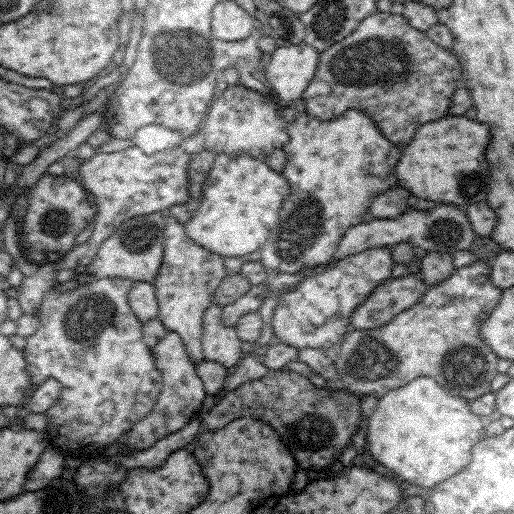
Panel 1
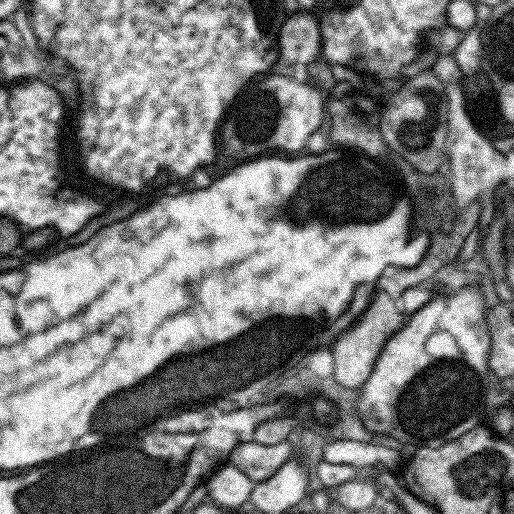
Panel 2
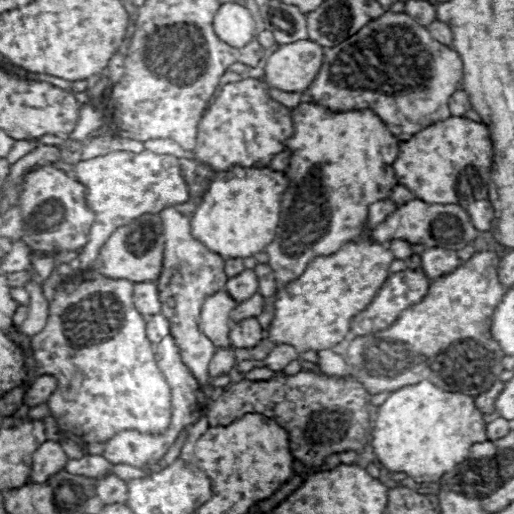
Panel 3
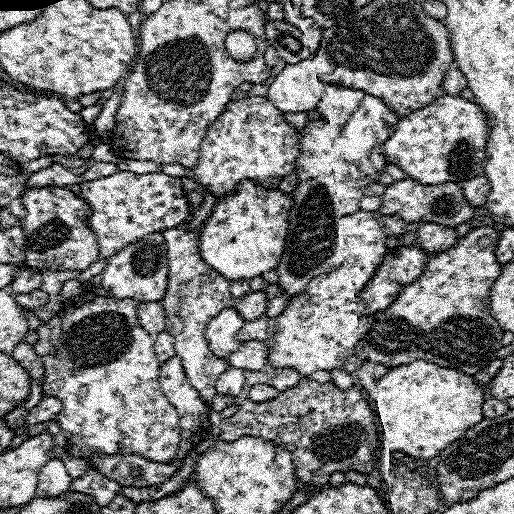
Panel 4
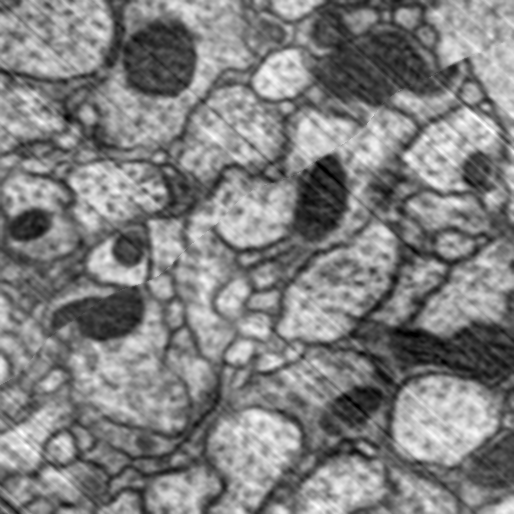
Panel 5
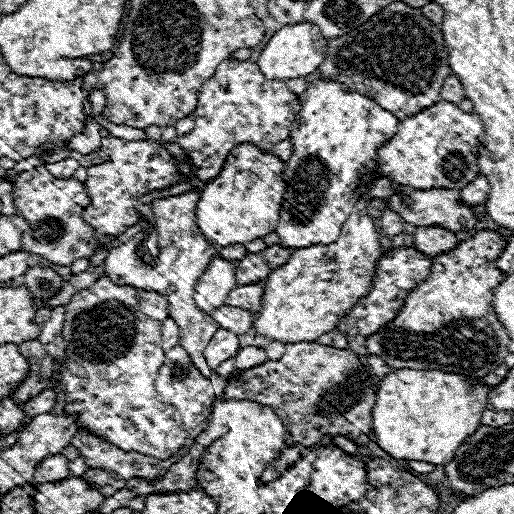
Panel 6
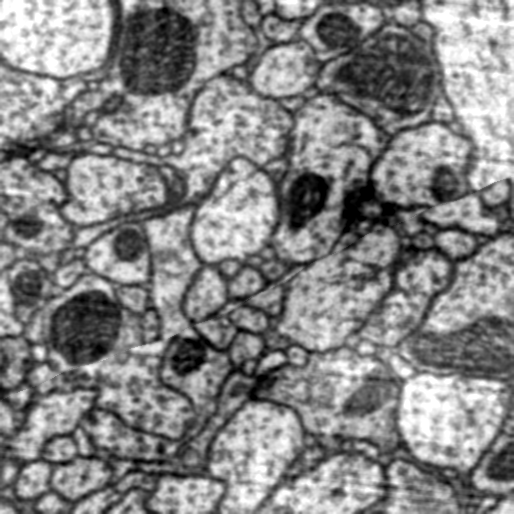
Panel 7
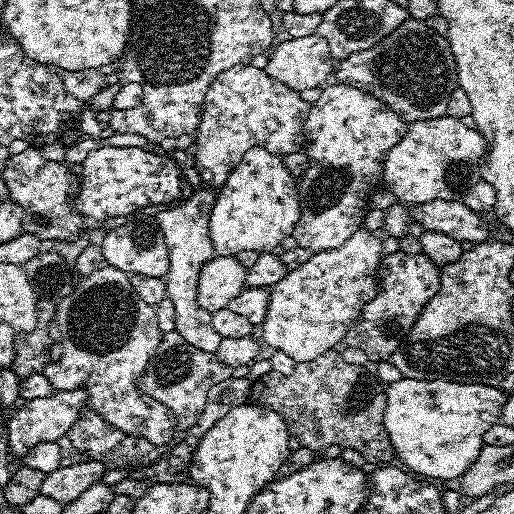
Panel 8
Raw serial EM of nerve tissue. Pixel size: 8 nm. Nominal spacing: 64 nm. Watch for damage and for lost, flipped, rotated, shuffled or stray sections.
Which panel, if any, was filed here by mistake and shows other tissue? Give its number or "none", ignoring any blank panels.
2

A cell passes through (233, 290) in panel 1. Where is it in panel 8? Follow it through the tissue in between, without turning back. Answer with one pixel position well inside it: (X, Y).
(269, 269)

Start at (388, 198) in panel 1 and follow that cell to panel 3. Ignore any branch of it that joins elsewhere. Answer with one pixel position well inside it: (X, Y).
(378, 212)

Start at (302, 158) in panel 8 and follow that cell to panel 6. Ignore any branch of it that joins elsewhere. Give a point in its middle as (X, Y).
(284, 150)

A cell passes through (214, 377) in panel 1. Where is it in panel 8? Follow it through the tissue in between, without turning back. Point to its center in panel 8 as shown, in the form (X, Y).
(234, 352)

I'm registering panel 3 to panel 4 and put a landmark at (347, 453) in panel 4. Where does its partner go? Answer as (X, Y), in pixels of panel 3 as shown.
(342, 432)

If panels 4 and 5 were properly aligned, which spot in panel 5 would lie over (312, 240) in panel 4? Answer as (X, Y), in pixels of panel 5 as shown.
(320, 210)

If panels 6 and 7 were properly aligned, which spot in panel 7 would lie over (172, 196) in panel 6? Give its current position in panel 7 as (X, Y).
(163, 215)

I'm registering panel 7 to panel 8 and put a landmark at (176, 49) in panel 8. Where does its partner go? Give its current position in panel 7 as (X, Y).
(161, 56)

